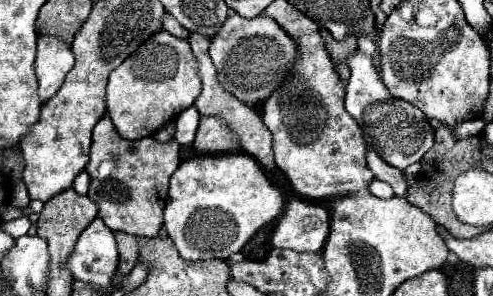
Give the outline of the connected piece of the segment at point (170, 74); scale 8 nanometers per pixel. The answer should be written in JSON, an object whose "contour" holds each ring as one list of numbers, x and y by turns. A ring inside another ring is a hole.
{"contour":[[166,30,150,36,134,54,130,54,116,70,110,72,106,88,108,116,116,132,126,140,140,140,156,134,164,124,172,122,184,108,192,106,202,88,198,62,188,40,176,38]]}

